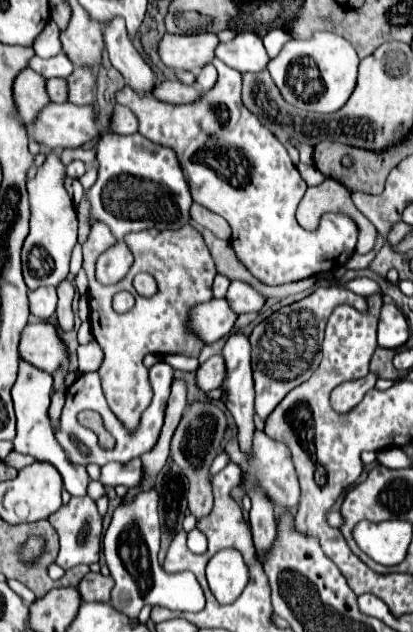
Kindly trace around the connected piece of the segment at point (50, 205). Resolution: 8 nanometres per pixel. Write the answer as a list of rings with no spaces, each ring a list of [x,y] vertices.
[[[51,151],[37,175],[27,181],[31,201],[31,231],[23,245],[23,279],[31,291],[41,285],[59,285],[69,273],[71,249],[77,243],[77,211],[65,189],[65,165],[57,151]]]

